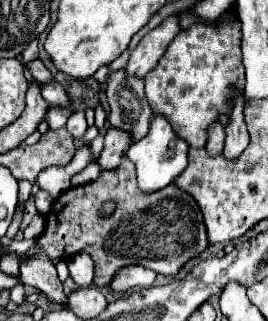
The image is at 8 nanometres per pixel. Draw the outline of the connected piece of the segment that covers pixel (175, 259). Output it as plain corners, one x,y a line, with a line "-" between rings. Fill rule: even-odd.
127,157
113,171
103,171
95,181
71,187
61,193
47,213
45,231
23,257
47,255
53,263
67,261
77,253
91,255
95,263
95,285
105,287
115,271
125,265
143,265
161,275
177,275
195,255
209,247
203,215
195,199
177,185
167,185
157,193
143,193
135,183
135,167
-
115,199
117,209
111,219
99,219
103,201

